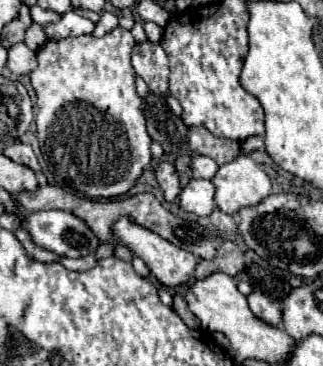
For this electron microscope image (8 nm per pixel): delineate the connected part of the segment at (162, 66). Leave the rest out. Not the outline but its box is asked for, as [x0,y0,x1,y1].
[131,41,169,95]

